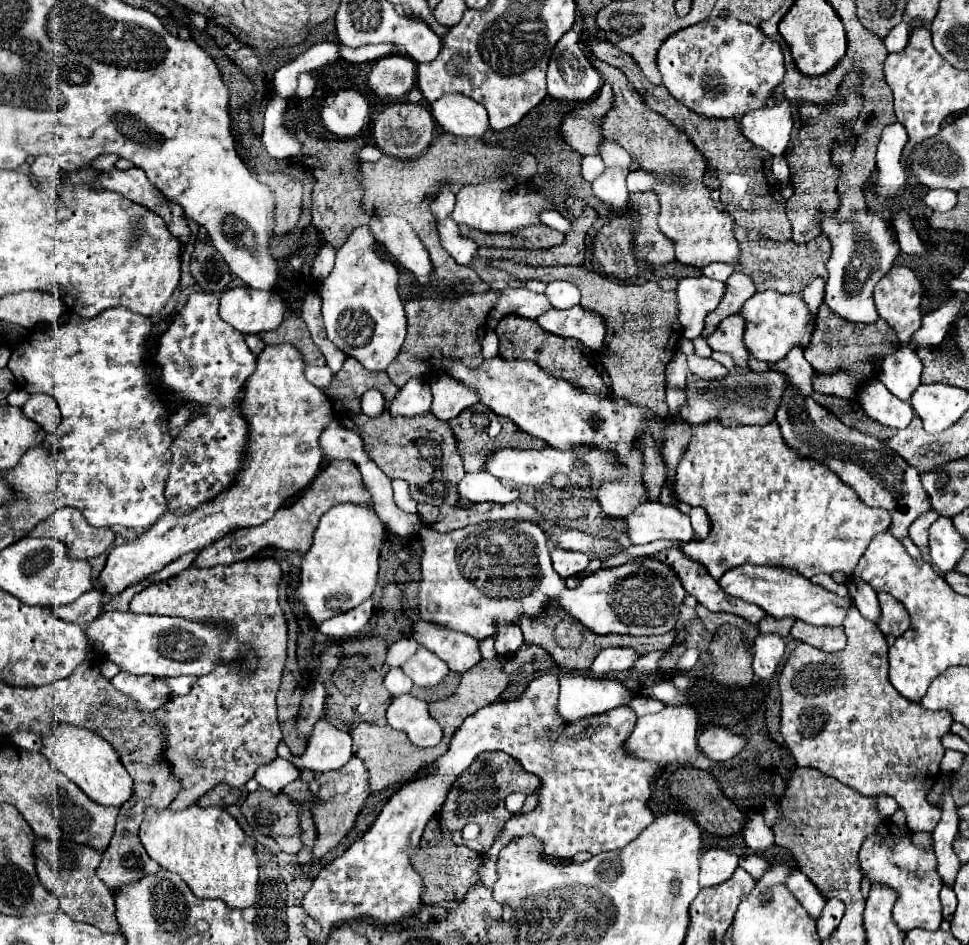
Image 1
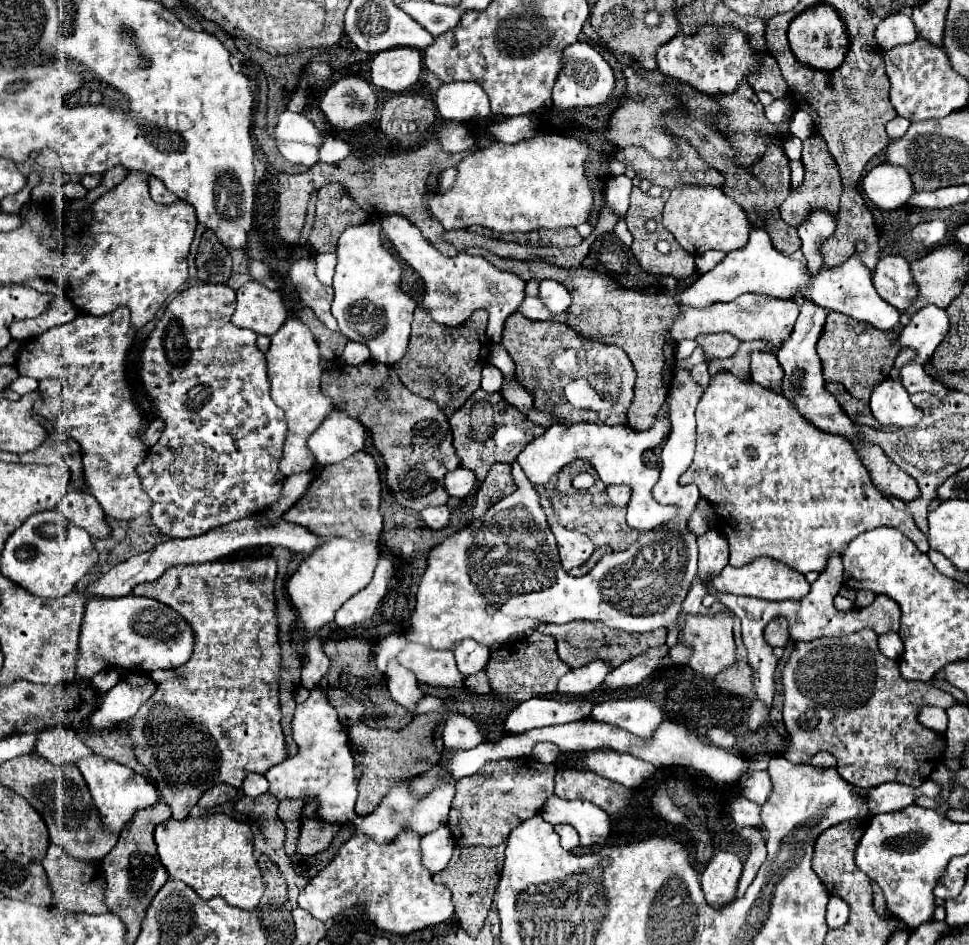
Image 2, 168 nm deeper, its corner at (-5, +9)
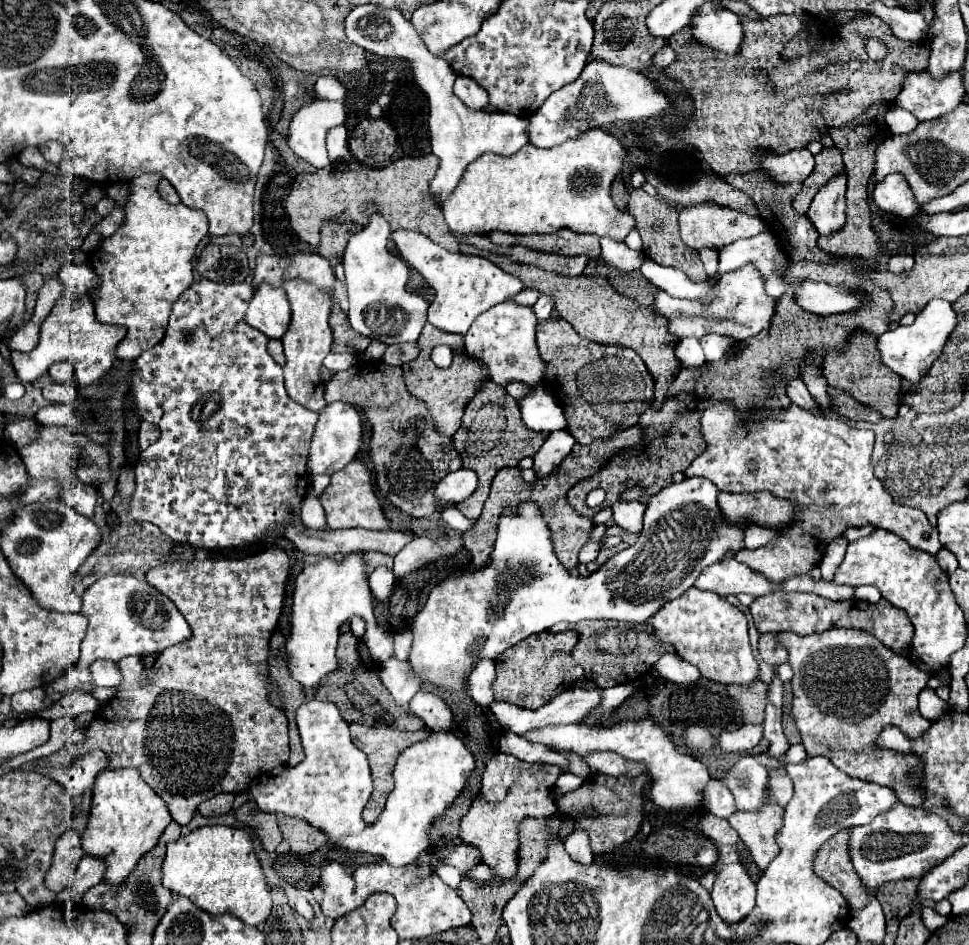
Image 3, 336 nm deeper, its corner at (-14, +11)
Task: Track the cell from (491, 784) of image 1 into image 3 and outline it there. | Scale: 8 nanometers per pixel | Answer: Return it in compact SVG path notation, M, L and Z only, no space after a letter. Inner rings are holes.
M496 753L486 763L482 789L470 811L462 817L460 839L482 851L484 863L490 865L502 881L510 881L518 871L518 823L526 817L552 817L558 813L550 791L562 773L556 765L524 763L512 755Z

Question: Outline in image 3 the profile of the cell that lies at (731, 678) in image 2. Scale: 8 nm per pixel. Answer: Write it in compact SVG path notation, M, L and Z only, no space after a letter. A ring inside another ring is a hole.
M756 681L750 687L728 685L728 693L738 701L742 709L742 723L744 725L762 725L764 721L764 707L766 707L766 693L768 687L762 681Z

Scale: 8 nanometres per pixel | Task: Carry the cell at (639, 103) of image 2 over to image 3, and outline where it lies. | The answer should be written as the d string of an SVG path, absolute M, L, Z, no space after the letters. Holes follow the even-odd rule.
M858 13L850 23L842 23L834 31L834 41L826 41L820 35L814 37L794 15L740 19L742 25L746 25L746 45L742 45L738 57L702 49L702 45L694 45L686 29L682 29L672 37L672 47L676 47L678 53L676 61L664 69L666 75L680 81L694 99L694 117L688 121L682 137L686 137L722 177L758 169L758 165L754 165L754 149L774 149L774 153L804 149L810 141L828 135L826 129L852 123L874 103L894 103L906 75L924 71L928 65L930 39L902 41L894 37L882 19L870 13ZM798 35L810 39L814 51L804 63L798 63L798 59L784 61L780 51ZM866 37L882 39L888 45L888 55L882 61L846 59L846 49L850 51L854 45L862 49ZM760 69L768 73L768 83L756 79L756 71Z

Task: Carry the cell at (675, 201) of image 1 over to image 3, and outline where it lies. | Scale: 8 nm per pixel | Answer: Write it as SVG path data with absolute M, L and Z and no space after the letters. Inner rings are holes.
M694 205L694 207L684 207L680 211L680 237L682 241L692 247L692 249L722 249L724 245L730 245L738 239L744 237L754 237L762 231L766 231L766 225L760 217L746 217L746 213L734 213L730 209L720 209L720 205Z

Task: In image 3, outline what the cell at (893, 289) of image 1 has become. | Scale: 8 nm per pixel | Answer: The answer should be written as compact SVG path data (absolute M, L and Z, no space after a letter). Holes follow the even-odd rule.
M894 255L888 261L888 271L892 273L908 273L912 267L914 267L912 255Z

